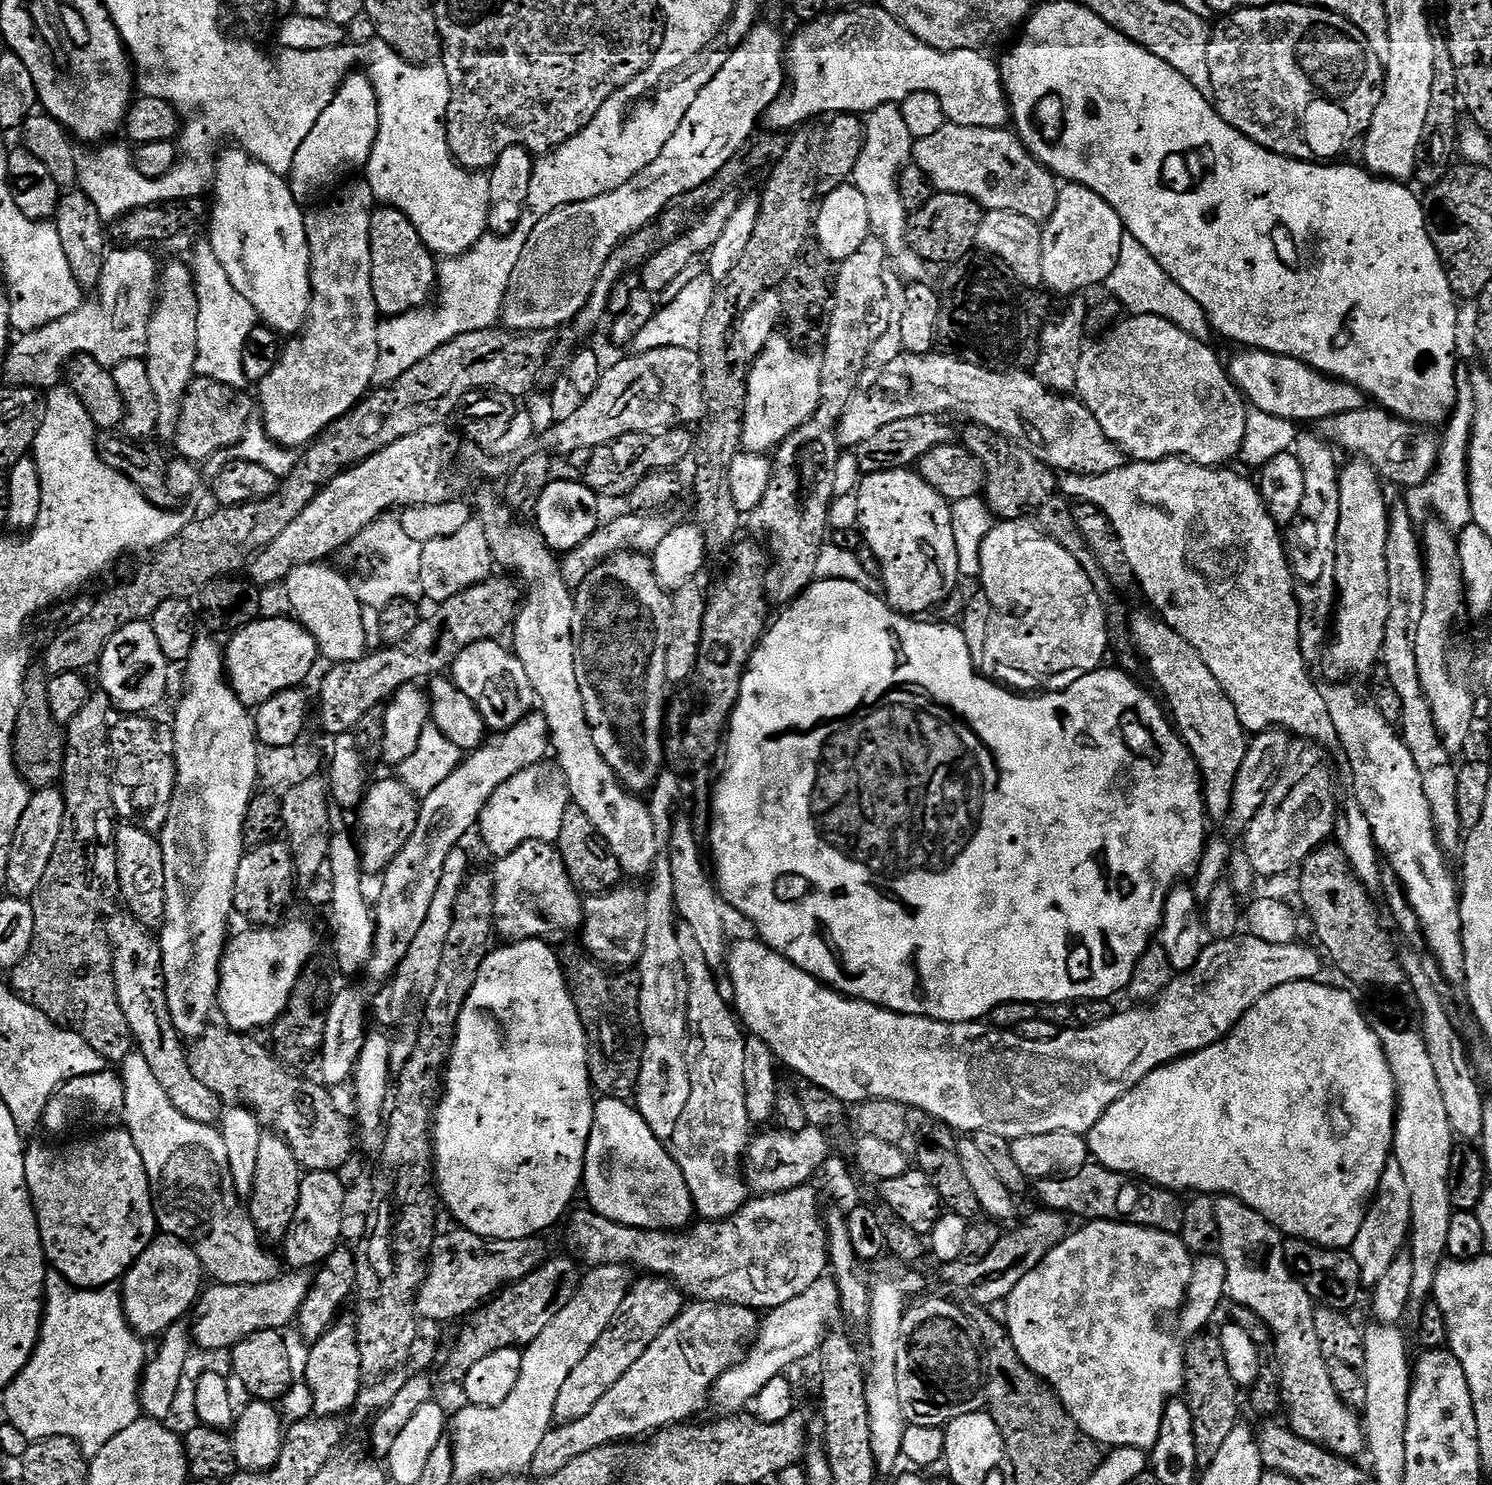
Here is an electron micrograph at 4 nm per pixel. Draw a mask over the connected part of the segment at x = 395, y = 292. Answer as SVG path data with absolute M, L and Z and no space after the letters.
M377 207L372 214L370 274L376 310L384 318L401 316L412 308L425 307L438 284L437 257L428 251L405 217L391 207Z

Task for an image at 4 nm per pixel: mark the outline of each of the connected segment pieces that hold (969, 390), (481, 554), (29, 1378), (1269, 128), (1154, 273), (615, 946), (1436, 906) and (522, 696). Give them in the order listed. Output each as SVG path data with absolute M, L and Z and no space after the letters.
M905 354L886 362L886 366L866 371L836 428L839 447L856 450L876 430L898 419L961 412L972 419L969 421L973 425L999 432L1035 450L1049 468L1060 474L1110 474L1126 463L1125 453L1108 440L1102 426L1098 426L1098 418L1080 399L1048 391L1031 371L995 372L961 360L956 354L936 355Z
M473 518L455 534L446 538L434 538L422 545L422 593L432 602L439 602L466 590L475 584L483 584L494 572L494 561L486 530L479 518Z
M54 1270L44 1282L44 1318L40 1321L40 1341L32 1351L26 1367L3 1389L7 1423L13 1424L28 1441L61 1436L70 1438L91 1458L126 1426L141 1419L140 1377L144 1375L145 1341L133 1332L124 1313L124 1297L116 1286L106 1288L76 1288Z
M1274 2L1265 8L1240 8L1237 12L1229 12L1223 17L1220 29L1213 31L1208 38L1208 65L1210 66L1211 99L1216 106L1216 113L1234 130L1238 130L1246 138L1253 140L1258 146L1270 150L1279 156L1289 156L1292 160L1309 162L1332 162L1343 148L1359 141L1367 133L1370 122L1374 118L1374 110L1378 110L1378 102L1384 93L1385 65L1374 54L1370 42L1366 42L1358 29L1337 12L1329 12L1326 8L1318 8L1308 4L1280 4Z
M1127 234L1122 238L1122 250L1110 278L1106 281L1106 288L1112 291L1109 292L1111 299L1125 313L1166 318L1166 322L1174 322L1178 330L1186 330L1186 334L1194 338L1205 342L1213 339L1211 336L1214 336L1214 329L1202 306L1198 306L1198 302L1194 302L1194 298L1190 298L1190 294L1186 294L1186 290L1182 290L1182 286L1178 286L1178 282L1174 282L1174 278L1170 278L1166 270L1162 270L1162 266L1158 266L1150 250L1146 250L1146 246L1138 242L1138 238Z
M627 882L609 888L607 892L597 892L584 900L584 948L597 964L615 966L628 970L639 965L640 955L646 946L646 914L648 913L648 893L643 887L631 888Z
M1332 682L1323 689L1326 710L1330 710L1330 719L1334 722L1336 739L1339 747L1344 747L1344 756L1352 767L1352 786L1356 790L1359 811L1370 822L1370 830L1376 839L1376 847L1383 857L1396 871L1395 879L1402 885L1414 914L1418 914L1418 922L1422 940L1428 943L1440 972L1452 984L1463 985L1466 974L1466 954L1462 942L1462 918L1460 917L1460 893L1458 880L1452 877L1448 869L1449 857L1446 855L1436 823L1432 821L1432 807L1426 798L1426 790L1422 786L1422 774L1418 774L1418 766L1414 762L1414 754L1404 745L1401 733L1387 720L1389 718L1348 682Z
M499 639L474 642L474 646L466 646L462 654L452 663L451 679L474 702L474 706L482 714L485 725L511 726L522 717L533 711L537 703L536 692L532 688L530 678L526 674L526 666L516 656L515 651L500 645Z

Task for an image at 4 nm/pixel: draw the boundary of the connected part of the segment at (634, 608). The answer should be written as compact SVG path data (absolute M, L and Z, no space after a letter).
M615 552L610 558L606 558L590 574L586 574L584 581L575 589L574 599L574 646L576 647L576 665L574 674L578 678L578 690L582 690L582 702L586 706L586 718L594 738L594 746L598 746L598 754L606 758L606 762L614 770L614 774L620 779L620 783L630 792L644 794L655 784L666 764L666 704L664 708L664 688L669 687L666 674L666 650L670 646L670 634L672 633L672 598L669 589L663 588L658 582L656 572L652 568L651 559L643 552Z

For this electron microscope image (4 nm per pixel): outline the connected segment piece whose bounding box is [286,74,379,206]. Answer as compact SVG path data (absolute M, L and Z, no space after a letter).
M356 75L344 77L344 82L334 94L330 106L322 110L322 118L314 122L314 130L306 134L306 142L302 142L302 146L298 146L298 154L294 154L292 169L288 171L286 179L288 188L301 206L315 205L323 192L331 193L337 185L349 179L347 176L351 172L359 173L374 150L379 132L379 98L367 76Z

